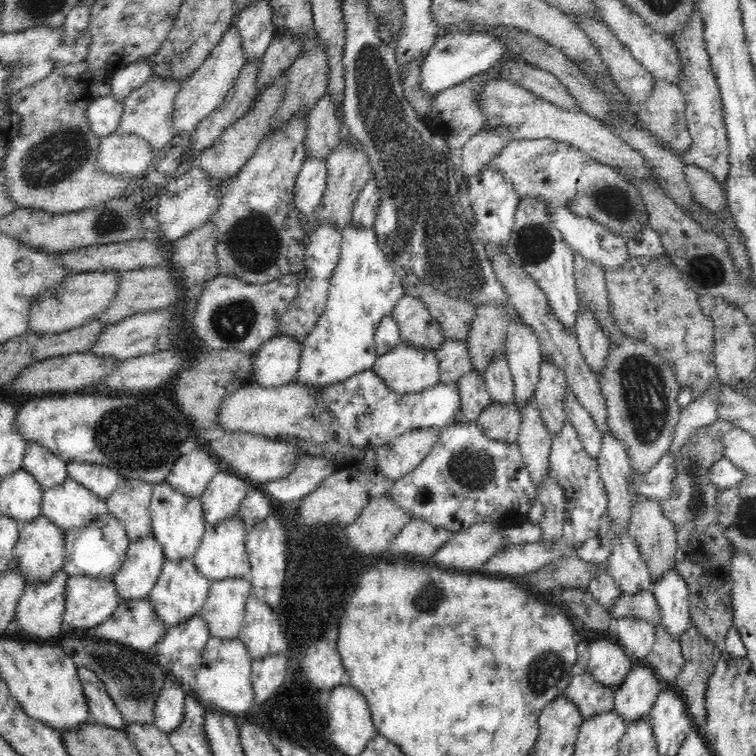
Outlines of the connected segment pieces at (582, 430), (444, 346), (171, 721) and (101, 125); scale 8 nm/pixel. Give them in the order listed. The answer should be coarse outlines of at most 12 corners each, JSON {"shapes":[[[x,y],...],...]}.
{"shapes":[[[566,388],[566,420],[574,425],[583,448],[592,458],[601,451],[602,432],[577,396]],[[445,338],[435,353],[440,381],[473,369],[466,339]],[[166,679],[153,723],[166,734],[182,724],[185,695]],[[114,95],[94,98],[86,117],[99,138],[117,132],[124,103]]]}

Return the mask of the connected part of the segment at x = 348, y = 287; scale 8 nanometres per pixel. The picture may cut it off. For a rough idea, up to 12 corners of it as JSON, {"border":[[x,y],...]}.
{"border":[[374,227],[341,230],[297,380],[371,370],[378,323],[405,294]]}

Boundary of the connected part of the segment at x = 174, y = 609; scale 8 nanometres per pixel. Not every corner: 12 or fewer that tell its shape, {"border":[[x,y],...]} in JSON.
{"border":[[193,557],[165,559],[150,591],[167,628],[206,604],[209,580]]}

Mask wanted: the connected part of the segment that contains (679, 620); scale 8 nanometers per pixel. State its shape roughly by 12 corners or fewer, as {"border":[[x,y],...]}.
{"border":[[676,567],[650,586],[675,638],[693,626],[689,588]]}

